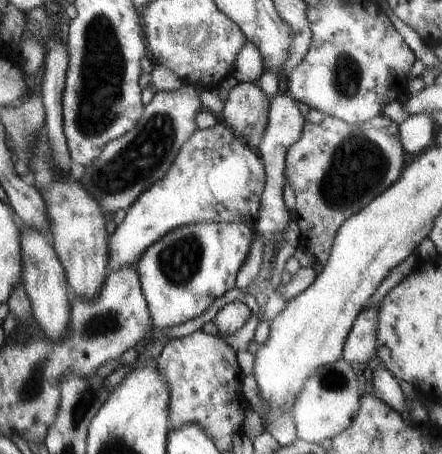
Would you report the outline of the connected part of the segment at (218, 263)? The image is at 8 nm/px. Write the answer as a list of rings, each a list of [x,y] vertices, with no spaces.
[[[205,222],[173,228],[158,239],[141,257],[134,269],[155,328],[173,328],[199,317],[217,299],[236,287],[238,273],[248,257],[255,229],[250,222]]]

